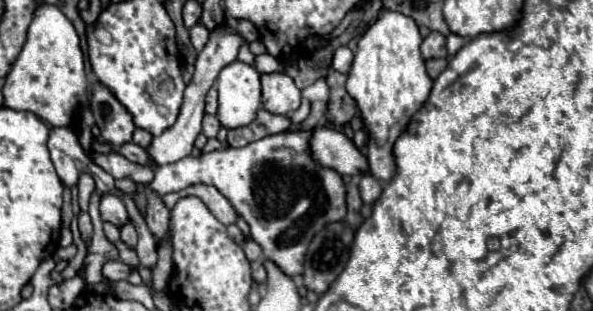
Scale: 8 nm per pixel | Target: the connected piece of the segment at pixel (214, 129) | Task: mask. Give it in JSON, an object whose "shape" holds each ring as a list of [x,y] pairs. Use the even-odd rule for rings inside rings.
{"shape":[[[204,115],[204,121],[202,121],[202,133],[206,137],[216,137],[220,129],[220,121],[214,117],[214,115]]]}

